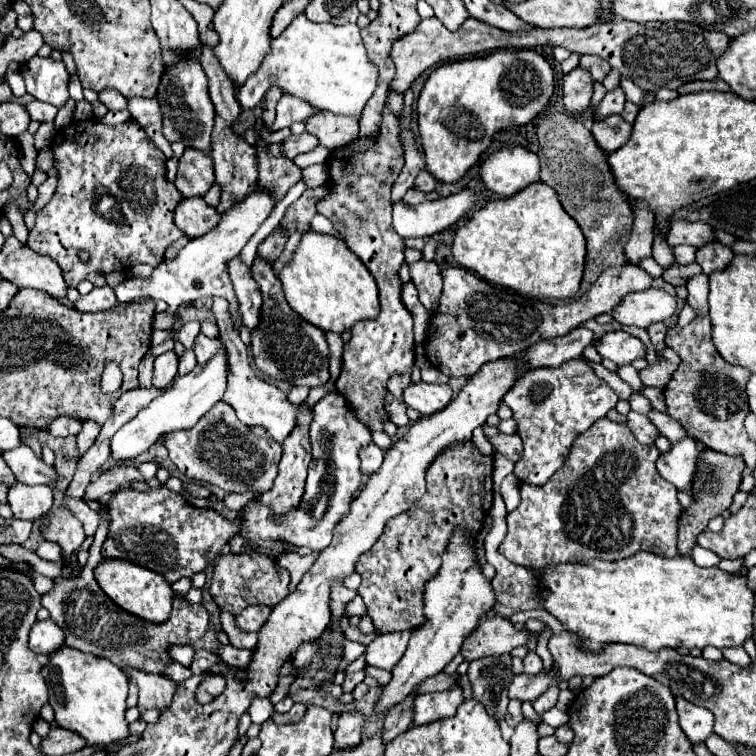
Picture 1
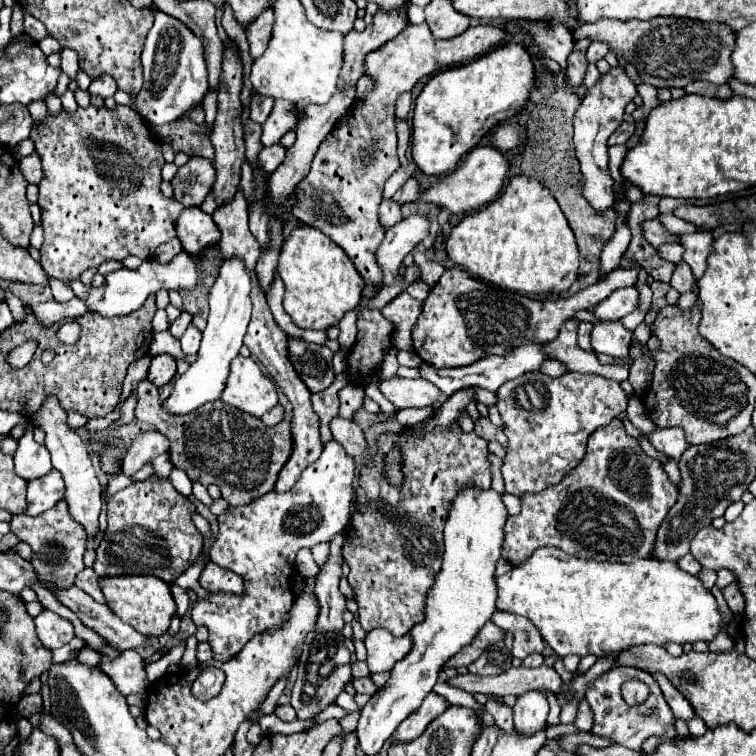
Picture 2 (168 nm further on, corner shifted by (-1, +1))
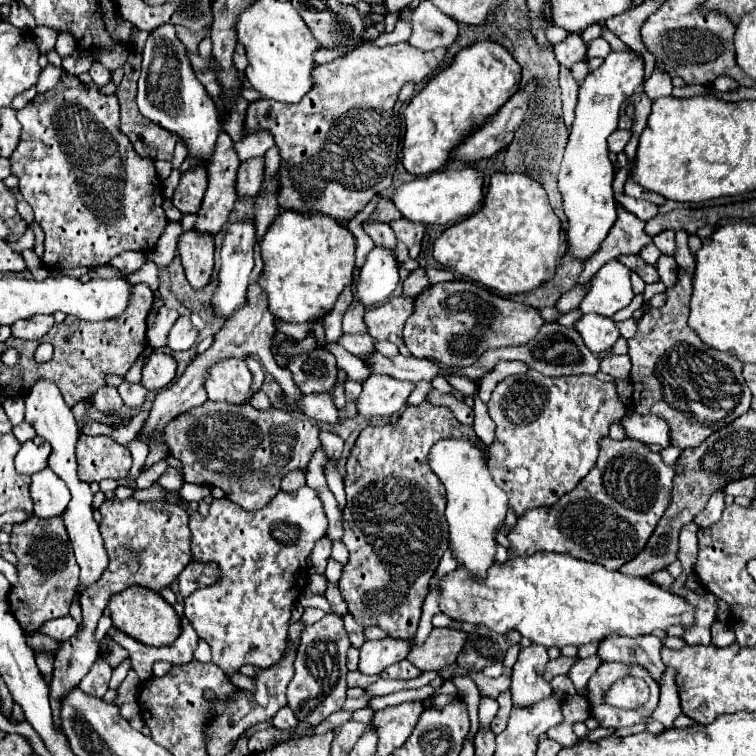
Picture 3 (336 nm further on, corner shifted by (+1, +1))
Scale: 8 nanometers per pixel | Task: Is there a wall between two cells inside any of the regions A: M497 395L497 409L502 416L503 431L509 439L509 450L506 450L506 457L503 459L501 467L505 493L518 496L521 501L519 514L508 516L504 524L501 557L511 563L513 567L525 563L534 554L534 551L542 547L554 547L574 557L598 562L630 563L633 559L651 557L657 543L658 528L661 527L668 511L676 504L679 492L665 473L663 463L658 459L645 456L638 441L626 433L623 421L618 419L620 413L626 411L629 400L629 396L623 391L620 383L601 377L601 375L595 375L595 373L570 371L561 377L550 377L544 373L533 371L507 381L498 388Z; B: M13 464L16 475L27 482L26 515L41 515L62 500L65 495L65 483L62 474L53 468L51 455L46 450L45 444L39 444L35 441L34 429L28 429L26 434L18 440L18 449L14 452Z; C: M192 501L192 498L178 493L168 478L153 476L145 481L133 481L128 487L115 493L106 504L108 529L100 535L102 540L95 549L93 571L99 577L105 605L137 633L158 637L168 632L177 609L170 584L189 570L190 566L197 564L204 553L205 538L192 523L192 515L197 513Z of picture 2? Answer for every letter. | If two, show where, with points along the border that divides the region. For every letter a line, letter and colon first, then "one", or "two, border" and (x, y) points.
A: two, border (617, 417), (598, 426), (587, 437), (582, 458), (556, 483), (519, 497)
B: two, border (52, 467), (40, 478), (33, 478), (27, 482)
C: two, border (99, 578), (106, 575), (114, 576), (119, 574), (152, 574), (169, 584)

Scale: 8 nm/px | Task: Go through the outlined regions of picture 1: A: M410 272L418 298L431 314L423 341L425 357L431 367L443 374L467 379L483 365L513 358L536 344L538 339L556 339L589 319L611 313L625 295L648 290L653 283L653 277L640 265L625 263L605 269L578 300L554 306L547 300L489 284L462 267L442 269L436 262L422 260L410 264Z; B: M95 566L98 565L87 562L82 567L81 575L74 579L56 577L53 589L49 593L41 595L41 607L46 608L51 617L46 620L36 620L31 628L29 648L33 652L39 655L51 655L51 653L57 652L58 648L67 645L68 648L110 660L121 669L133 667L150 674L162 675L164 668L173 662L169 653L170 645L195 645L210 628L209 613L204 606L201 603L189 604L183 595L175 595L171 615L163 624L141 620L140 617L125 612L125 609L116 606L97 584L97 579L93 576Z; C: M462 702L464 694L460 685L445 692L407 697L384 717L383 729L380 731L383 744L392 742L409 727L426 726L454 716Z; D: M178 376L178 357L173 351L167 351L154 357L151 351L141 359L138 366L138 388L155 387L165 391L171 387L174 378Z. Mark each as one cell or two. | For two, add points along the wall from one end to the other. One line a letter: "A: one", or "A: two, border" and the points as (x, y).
A: two, border (442, 269), (440, 276), (443, 282), (439, 304), (435, 312), (431, 314)
B: two, border (50, 618), (63, 628), (65, 644)
C: two, border (415, 696), (411, 704), (412, 726)
D: two, border (155, 357), (152, 362), (151, 375), (153, 386)

